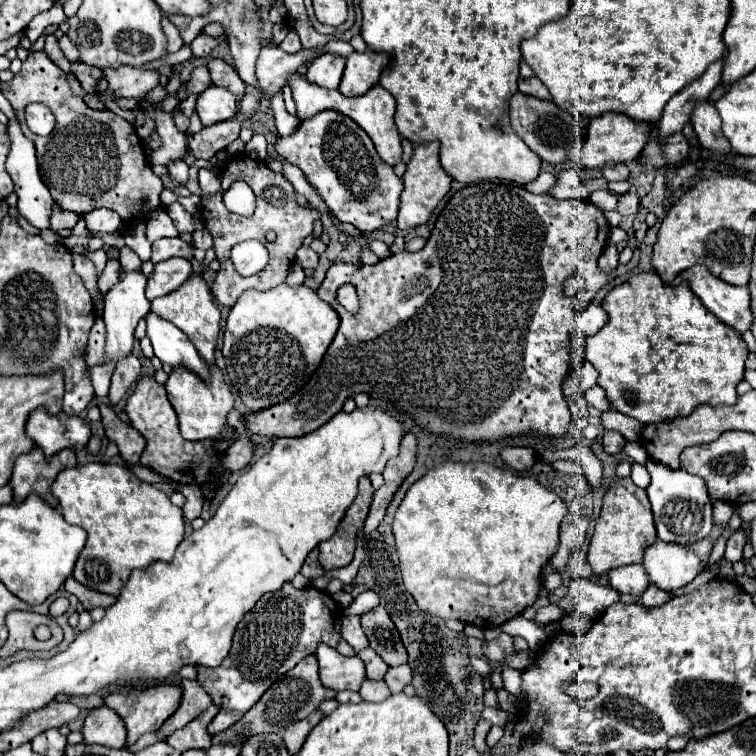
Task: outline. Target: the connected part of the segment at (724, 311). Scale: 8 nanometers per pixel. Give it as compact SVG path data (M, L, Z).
M695 264L683 270L669 286L677 286L681 280L691 284L695 296L725 324L735 328L739 334L751 328L753 314L749 308L749 290L747 286L731 286L717 276L713 276L703 264Z

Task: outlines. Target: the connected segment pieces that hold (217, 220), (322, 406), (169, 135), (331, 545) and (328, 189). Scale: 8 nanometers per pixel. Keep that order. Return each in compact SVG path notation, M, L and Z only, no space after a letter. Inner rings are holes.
M235 156L235 158L231 158L231 162L221 172L221 190L217 194L207 196L207 198L201 200L201 218L203 218L203 224L207 226L207 230L213 236L213 250L217 254L217 260L221 262L221 268L217 272L217 278L213 282L213 286L211 286L211 292L213 292L213 296L215 296L215 300L219 304L233 306L237 302L237 298L249 288L269 290L269 288L275 288L281 282L285 282L287 272L289 272L289 268L291 268L291 264L295 260L297 248L313 232L313 224L315 224L315 220L321 218L321 214L311 206L299 206L297 204L295 190L293 190L291 182L283 178L283 174L277 174L277 172L269 170L265 162L253 160L249 156ZM237 180L245 180L251 186L251 190L255 192L255 196L257 196L257 208L255 208L251 218L237 216L237 214L229 212L223 206L225 190ZM269 230L273 230L277 234L275 242L269 242L265 238ZM249 238L261 240L265 244L265 248L269 250L269 264L259 274L243 278L243 276L239 276L235 272L235 268L233 268L233 264L229 260L229 250L237 242L243 242L243 240L249 240Z
M493 180L493 182L481 182L467 186L453 194L449 202L445 204L443 212L439 214L435 228L419 252L399 252L391 254L385 260L379 260L375 266L363 266L363 264L333 264L319 288L319 298L325 300L335 308L335 312L341 318L341 326L337 330L337 336L333 338L329 350L323 356L323 362L319 364L317 372L311 376L307 382L305 390L299 390L293 394L287 402L275 404L271 408L265 408L261 412L251 414L245 420L245 426L253 434L261 436L305 436L309 432L315 432L323 424L327 424L341 408L347 398L355 398L357 394L369 394L369 398L375 404L381 404L381 408L391 410L399 416L409 416L415 424L419 424L425 432L437 432L437 436L445 436L451 440L459 442L497 442L503 438L517 438L517 436L527 436L535 434L541 438L557 440L563 438L569 428L571 428L571 412L567 406L567 400L563 396L563 380L571 372L571 330L575 330L575 310L577 310L577 300L569 300L561 294L561 282L571 274L577 272L585 278L585 302L593 300L595 294L611 280L615 280L615 272L603 272L597 266L597 258L601 256L607 238L609 238L609 224L603 216L603 212L593 206L589 200L557 200L549 194L537 196L527 192L523 186L513 184L513 182L503 182L503 180ZM351 282L357 288L359 296L359 312L351 320L351 314L337 302L337 290Z
M147 106L147 114L155 120L157 134L161 136L161 148L151 152L151 156L149 156L151 164L169 166L171 162L183 160L183 156L187 154L187 138L185 138L185 134L181 134L175 128L171 114L159 112L157 106Z
M363 476L359 480L359 492L355 502L349 506L349 510L345 512L337 532L329 538L323 540L317 548L319 548L319 562L325 570L333 570L333 568L343 568L353 560L353 552L355 552L355 538L357 532L361 530L367 512L369 512L369 504L373 500L373 486L369 482L367 476Z
M319 112L303 120L293 136L277 138L275 148L285 160L303 170L341 222L351 222L359 232L373 232L397 218L403 182L379 158L371 138L351 118L339 112Z

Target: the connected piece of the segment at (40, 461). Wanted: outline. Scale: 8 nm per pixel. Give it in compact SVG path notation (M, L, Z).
M33 448L27 454L21 454L15 460L13 476L11 476L11 488L13 488L13 502L21 504L29 494L39 494L49 506L57 508L57 500L51 494L51 484L57 478L57 474L65 468L75 466L75 452L63 450L51 456L47 460L39 448Z

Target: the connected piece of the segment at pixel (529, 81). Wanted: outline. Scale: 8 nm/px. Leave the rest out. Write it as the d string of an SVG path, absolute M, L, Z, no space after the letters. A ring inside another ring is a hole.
M537 76L521 78L521 80L519 80L519 92L529 94L529 96L535 96L535 98L541 98L541 100L549 100L549 98L551 98L549 90L545 88L545 84L543 84Z

